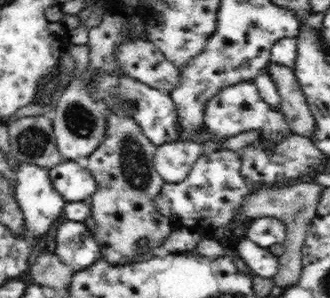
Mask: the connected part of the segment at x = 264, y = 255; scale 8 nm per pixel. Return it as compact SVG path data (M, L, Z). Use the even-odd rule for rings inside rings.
M247 237L237 244L237 254L248 265L253 275L271 279L278 274L279 258L268 249L255 245L255 242Z

